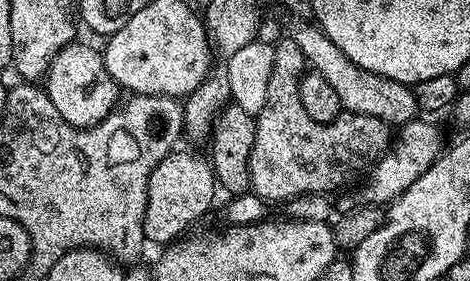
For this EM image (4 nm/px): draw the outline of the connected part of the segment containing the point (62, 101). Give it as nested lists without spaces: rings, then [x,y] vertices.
[[[82,40],[70,42],[68,46],[61,48],[61,52],[57,52],[45,75],[45,89],[49,100],[53,100],[53,108],[57,108],[57,112],[61,112],[61,116],[69,124],[81,127],[105,120],[105,116],[111,114],[121,98],[121,88],[113,80],[113,76],[109,76],[102,53],[86,46]]]

